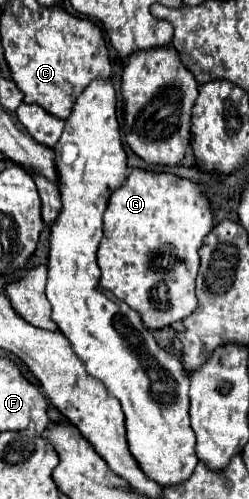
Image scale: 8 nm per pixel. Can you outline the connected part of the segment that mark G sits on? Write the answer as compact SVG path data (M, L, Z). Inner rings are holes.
M134 169L126 183L112 193L104 213L104 237L98 247L98 267L102 271L100 287L112 291L116 299L138 311L148 329L164 329L176 321L182 321L196 309L194 279L200 265L198 249L210 229L212 211L200 185L172 173Z

